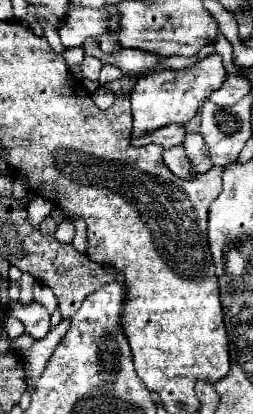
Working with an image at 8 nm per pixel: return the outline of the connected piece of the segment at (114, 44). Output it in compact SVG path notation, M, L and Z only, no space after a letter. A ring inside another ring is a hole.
M110 29L110 33L106 33L106 35L102 35L102 37L100 37L100 49L102 49L104 53L120 51L120 49L118 49L118 47L120 47L120 43L118 43L118 39L114 37L114 31L116 31L116 29Z

